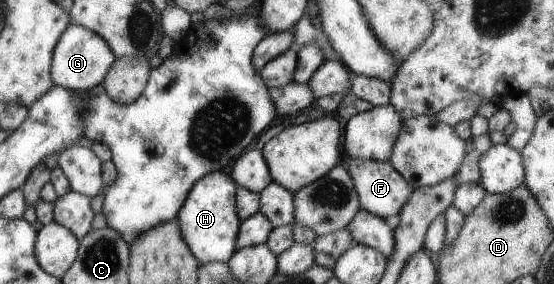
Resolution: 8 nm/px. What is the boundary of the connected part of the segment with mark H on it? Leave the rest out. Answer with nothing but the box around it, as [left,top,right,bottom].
[176,171,241,263]

